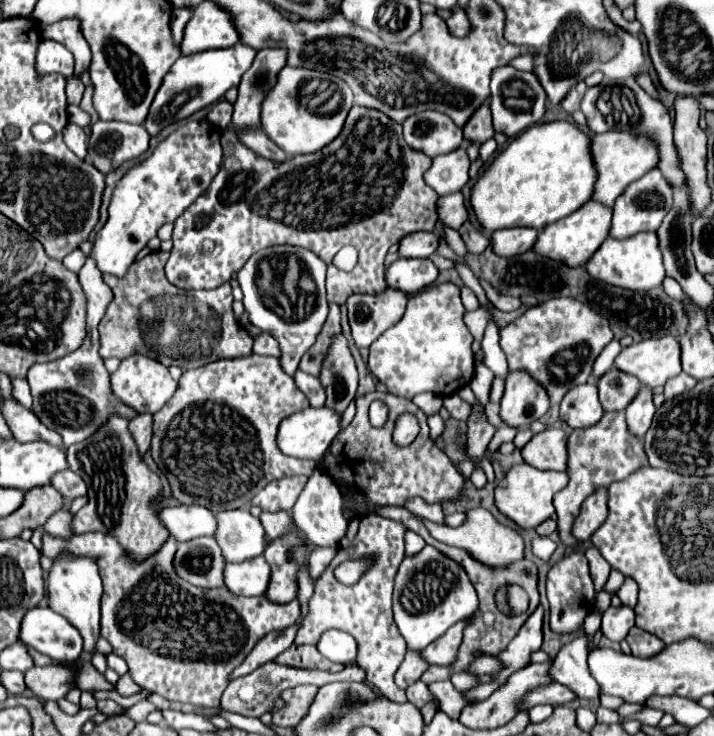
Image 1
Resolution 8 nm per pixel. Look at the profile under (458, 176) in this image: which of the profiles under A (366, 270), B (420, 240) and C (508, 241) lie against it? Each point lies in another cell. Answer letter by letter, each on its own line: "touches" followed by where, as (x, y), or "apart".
A: touches (427, 183)
B: apart
C: apart

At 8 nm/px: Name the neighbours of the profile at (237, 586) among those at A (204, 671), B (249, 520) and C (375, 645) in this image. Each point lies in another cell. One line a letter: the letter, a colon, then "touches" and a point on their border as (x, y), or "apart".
A: touches (242, 594)
B: touches (244, 560)
C: apart

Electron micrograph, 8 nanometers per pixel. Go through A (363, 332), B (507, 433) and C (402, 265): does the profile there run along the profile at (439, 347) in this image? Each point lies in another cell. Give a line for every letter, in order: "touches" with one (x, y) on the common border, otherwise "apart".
A: touches (393, 325)
B: apart
C: touches (423, 288)

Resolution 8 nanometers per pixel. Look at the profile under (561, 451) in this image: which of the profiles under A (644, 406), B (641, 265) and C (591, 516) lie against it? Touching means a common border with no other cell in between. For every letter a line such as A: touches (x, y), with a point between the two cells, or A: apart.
A: apart
B: apart
C: apart

